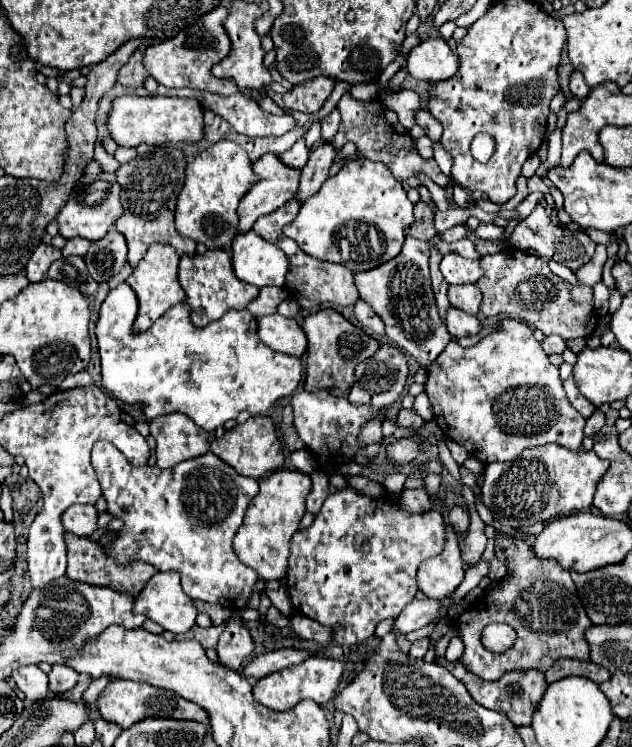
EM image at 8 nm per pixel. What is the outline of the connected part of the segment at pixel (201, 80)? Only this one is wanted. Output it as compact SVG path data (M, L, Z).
M221 3L215 9L211 9L211 13L205 13L195 25L183 29L173 39L157 43L157 45L149 45L143 55L145 69L151 73L151 77L157 79L159 85L165 85L165 87L173 87L173 89L193 87L193 89L201 89L201 91L219 93L219 95L237 93L239 89L237 89L235 81L219 79L219 77L213 77L213 73L211 73L211 67L215 63L219 63L231 49L231 41L223 29L225 17L227 17L227 7Z

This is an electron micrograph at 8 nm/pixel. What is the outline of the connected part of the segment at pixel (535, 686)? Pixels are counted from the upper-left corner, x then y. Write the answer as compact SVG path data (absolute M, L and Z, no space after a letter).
M441 659L439 663L441 663L443 667L447 667L447 669L467 687L467 691L471 693L471 697L473 697L479 705L507 715L507 719L509 719L515 727L519 727L519 725L531 725L531 715L533 715L533 711L535 711L535 707L537 707L537 703L539 703L539 697L541 697L541 695L545 693L545 689L547 689L547 681L545 681L543 673L541 673L541 671L535 671L535 669L531 669L531 671L509 671L509 673L505 673L501 679L497 679L497 681L491 683L491 681L485 681L485 679L481 679L481 677L475 677L475 675L469 673L461 663L449 663L449 661L445 661L445 659Z

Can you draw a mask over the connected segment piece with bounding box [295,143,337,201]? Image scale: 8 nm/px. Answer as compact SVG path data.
M323 143L315 151L311 151L307 165L301 169L299 193L295 197L297 201L305 201L307 197L311 197L323 185L335 157L337 157L337 151L331 143Z

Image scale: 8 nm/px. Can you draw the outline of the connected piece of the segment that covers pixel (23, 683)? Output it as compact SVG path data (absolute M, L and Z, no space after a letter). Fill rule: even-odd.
M27 665L27 667L19 667L11 679L17 683L17 687L21 689L21 693L25 695L27 701L43 701L49 693L49 683L47 683L47 675L37 667L37 665Z

